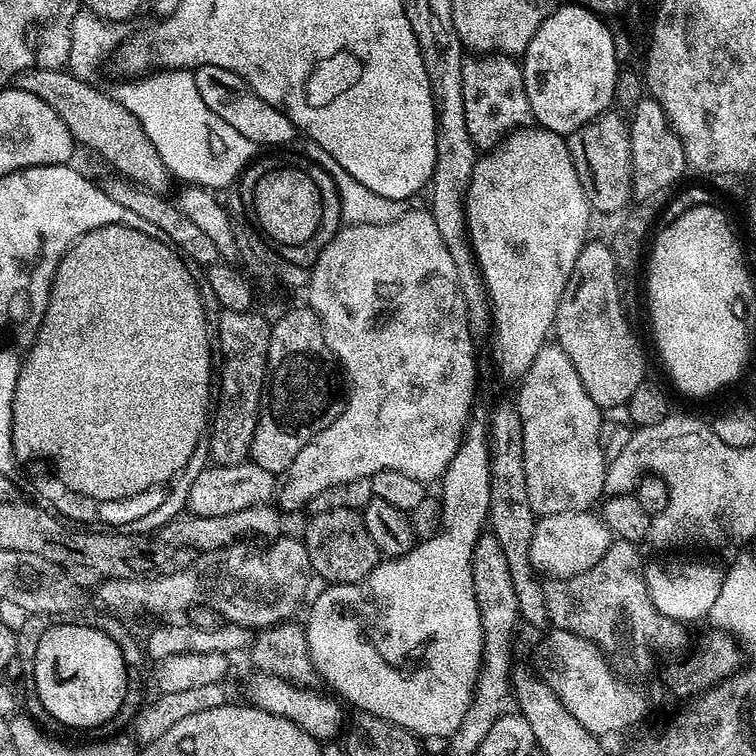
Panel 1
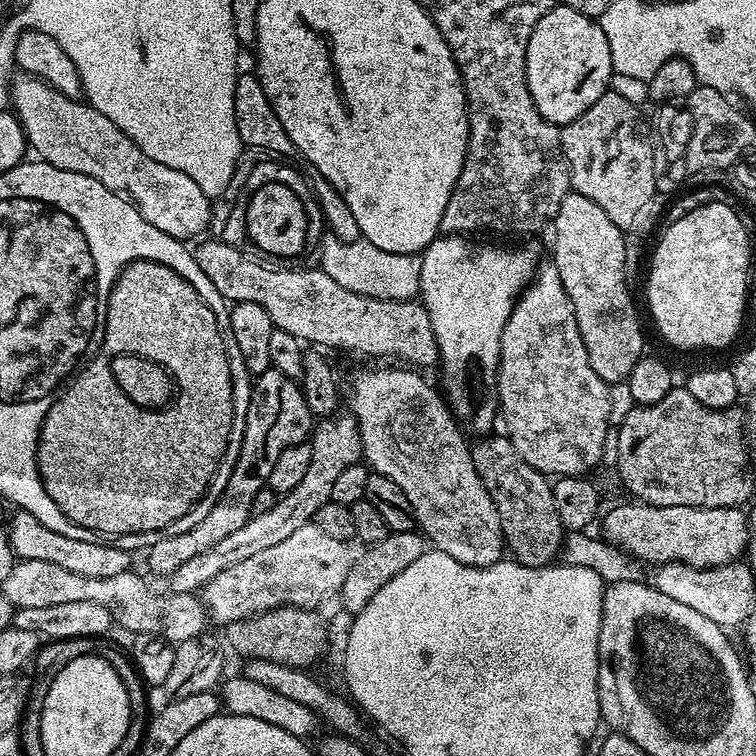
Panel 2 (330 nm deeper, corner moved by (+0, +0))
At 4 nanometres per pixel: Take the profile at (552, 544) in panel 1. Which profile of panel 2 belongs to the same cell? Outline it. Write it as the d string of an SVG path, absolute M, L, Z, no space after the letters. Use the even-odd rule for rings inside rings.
M639 502L620 504L603 513L603 539L615 544L637 561L650 560L654 566L688 564L692 568L717 568L739 561L748 547L748 518L740 508L695 508L694 506L650 506Z

